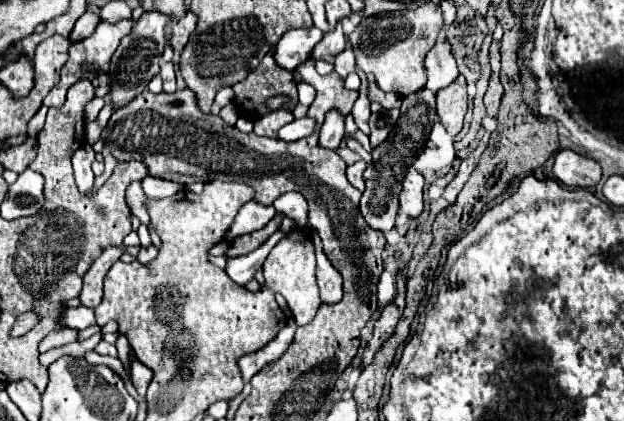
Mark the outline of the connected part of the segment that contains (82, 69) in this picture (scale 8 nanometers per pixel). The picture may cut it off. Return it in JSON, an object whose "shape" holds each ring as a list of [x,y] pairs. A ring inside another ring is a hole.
{"shape":[[[101,21],[97,25],[97,29],[93,31],[93,35],[81,39],[81,41],[75,41],[71,45],[71,51],[69,51],[69,59],[67,63],[63,65],[61,69],[61,81],[49,91],[49,95],[43,99],[43,105],[45,107],[61,107],[65,103],[65,93],[67,89],[77,83],[79,79],[95,79],[99,77],[101,73],[109,73],[109,63],[111,63],[111,57],[113,53],[117,51],[119,47],[119,41],[131,31],[133,27],[133,21],[119,21],[119,23],[109,23],[109,21]]]}

